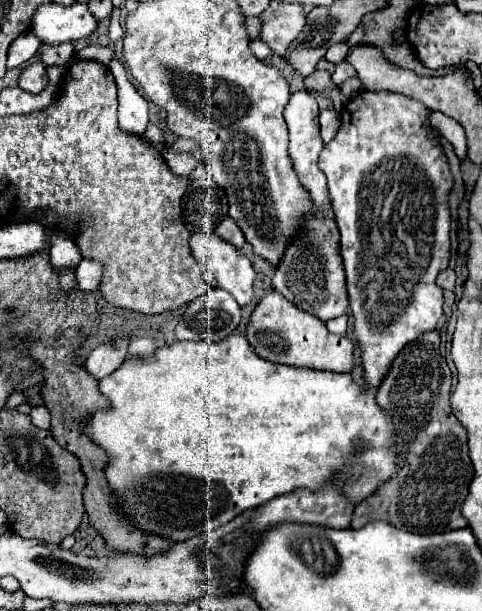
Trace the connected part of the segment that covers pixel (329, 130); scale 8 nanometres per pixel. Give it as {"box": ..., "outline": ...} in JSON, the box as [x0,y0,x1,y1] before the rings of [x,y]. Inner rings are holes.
{"box":[319,110,340,144],"outline":[[[322,110],[319,112],[320,136],[327,144],[337,133],[340,126],[340,113],[335,110]]]}

